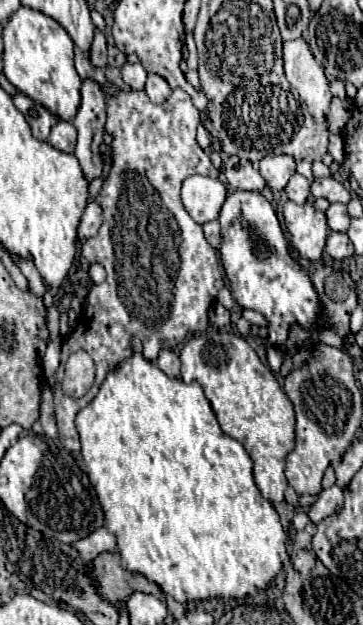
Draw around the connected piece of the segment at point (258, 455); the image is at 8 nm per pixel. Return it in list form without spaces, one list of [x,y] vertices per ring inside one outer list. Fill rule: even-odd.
[[[212,331],[212,335],[204,333],[184,343],[180,349],[180,375],[184,383],[200,383],[216,413],[220,429],[240,441],[252,457],[254,481],[262,497],[280,503],[288,487],[284,459],[295,447],[295,412],[274,373],[258,359],[244,337]]]

